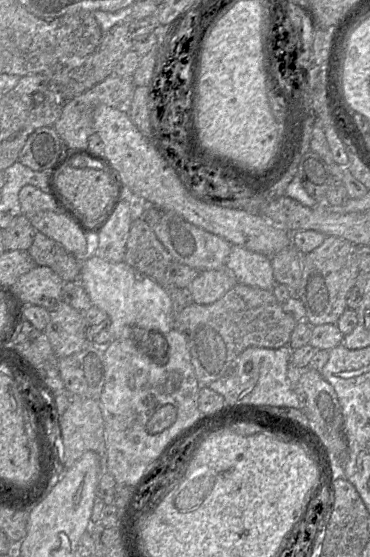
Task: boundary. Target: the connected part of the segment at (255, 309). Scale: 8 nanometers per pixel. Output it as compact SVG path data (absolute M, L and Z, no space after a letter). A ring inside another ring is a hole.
M237 283L222 298L213 304L201 305L195 302L185 306L174 316L174 329L184 334L190 352L191 363L201 387L222 378L236 358L249 347L277 349L288 346L291 333L296 327L294 318L285 313L272 290L260 289Z

